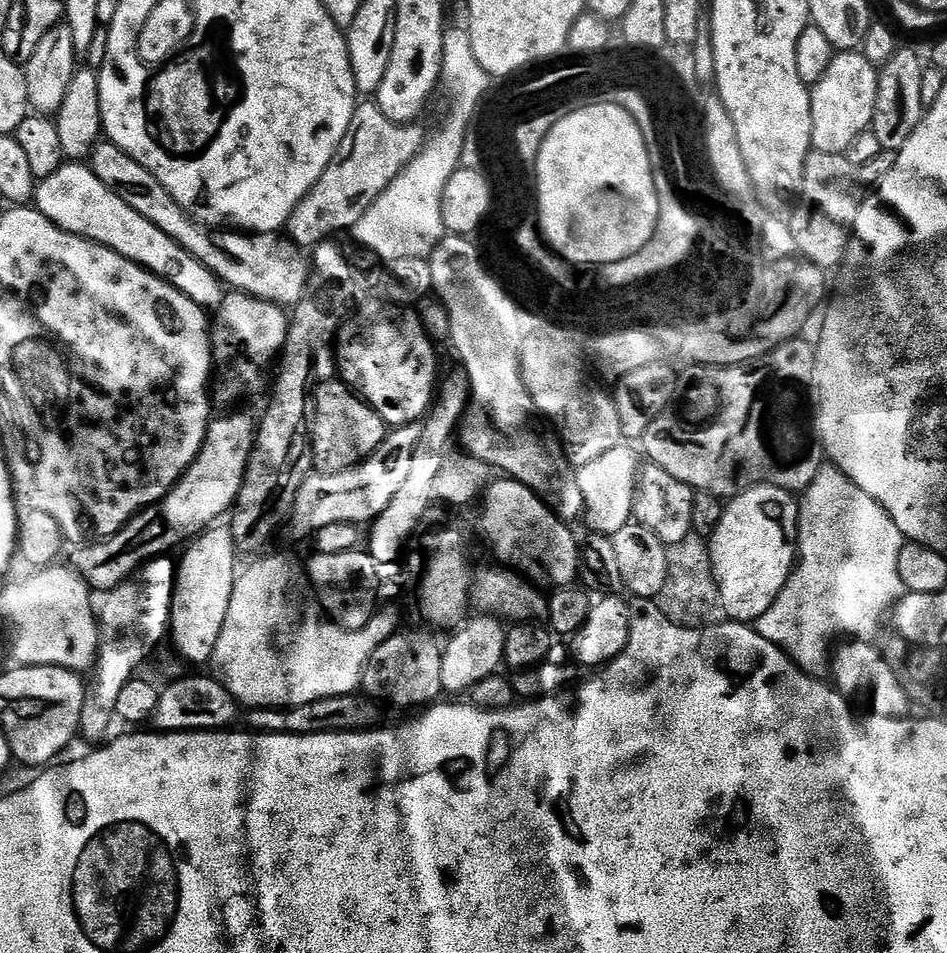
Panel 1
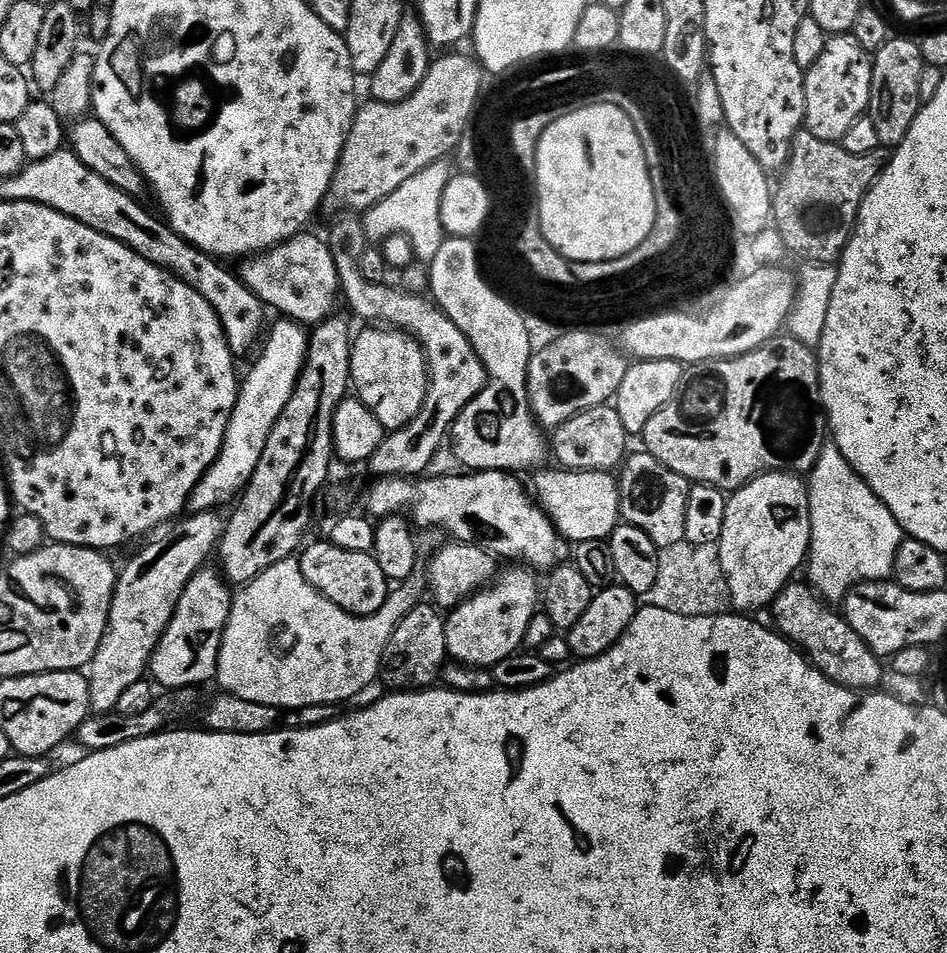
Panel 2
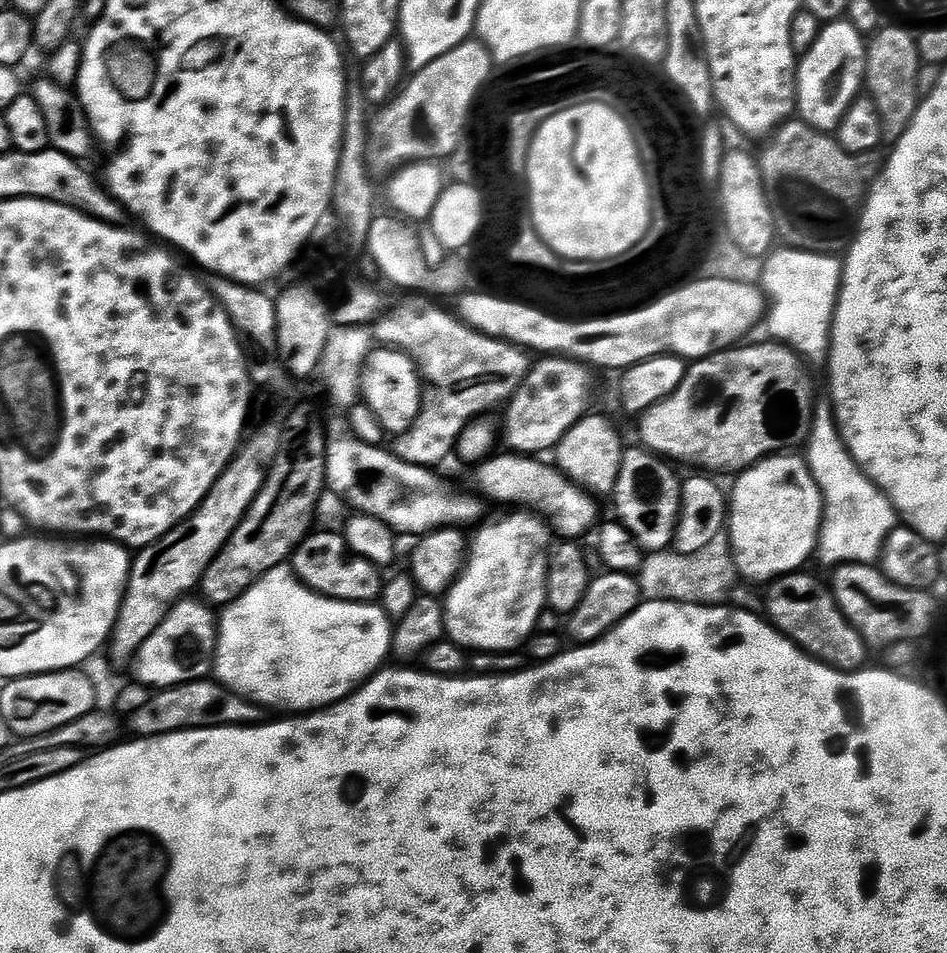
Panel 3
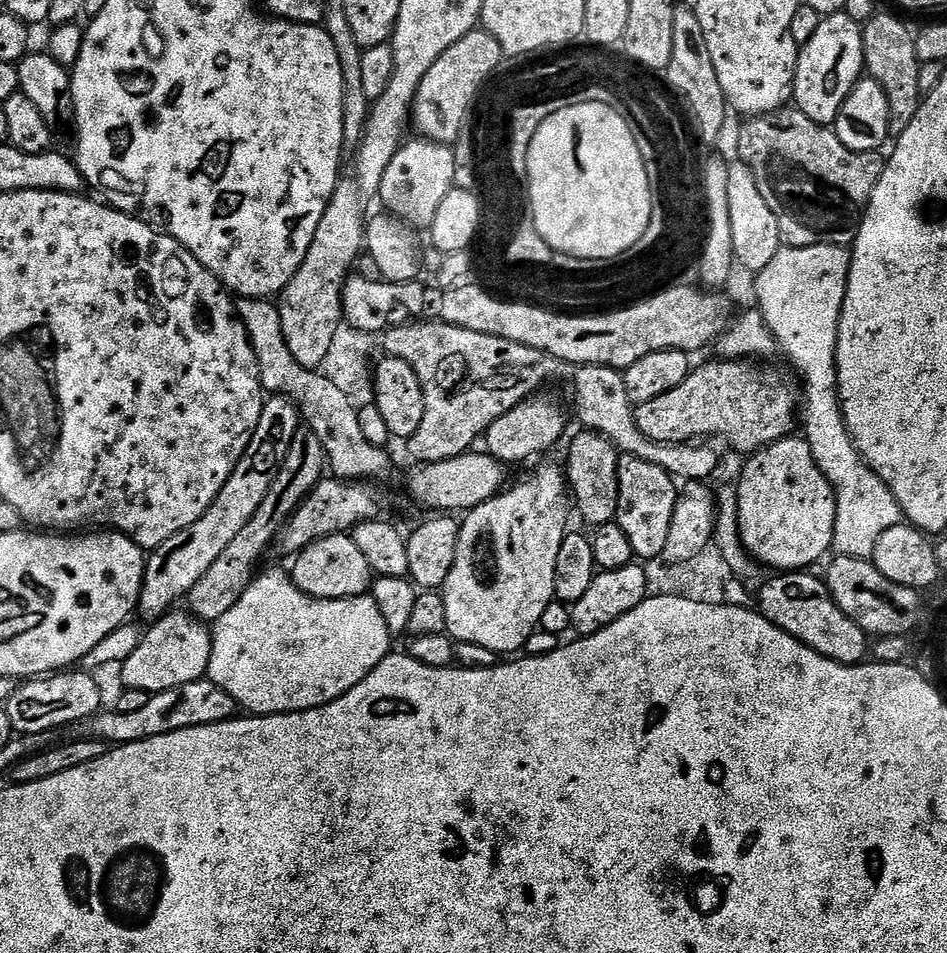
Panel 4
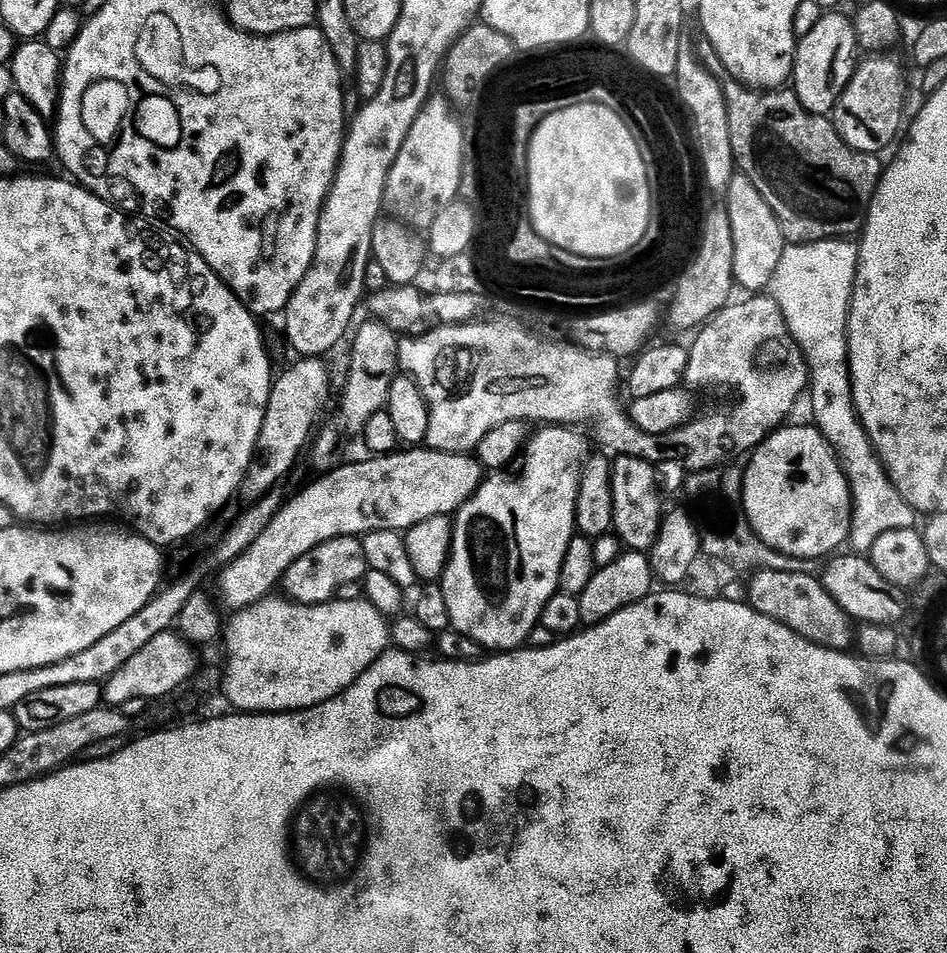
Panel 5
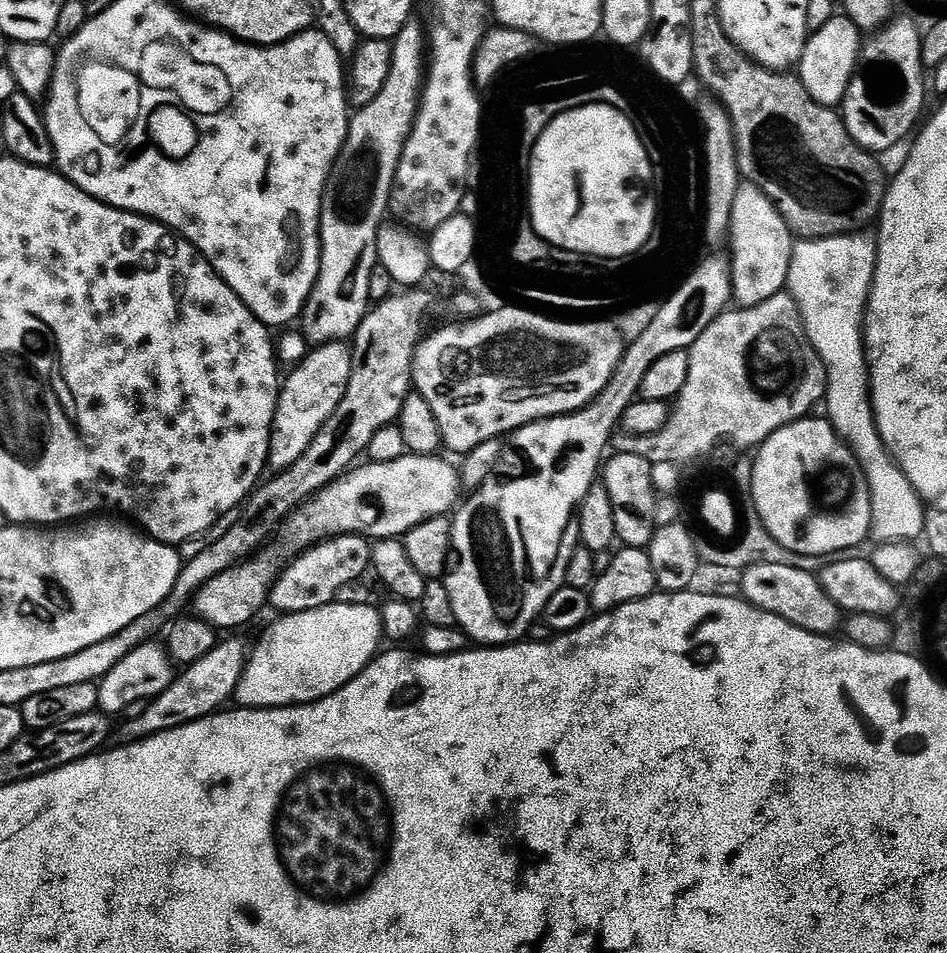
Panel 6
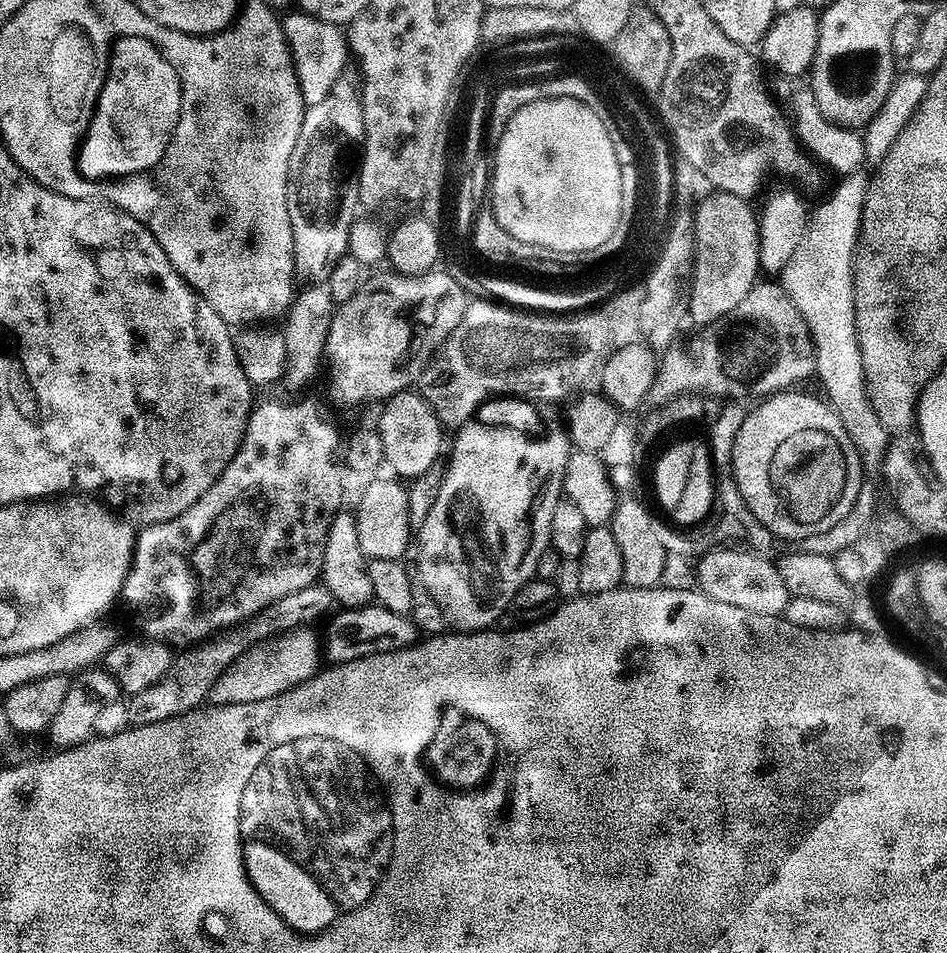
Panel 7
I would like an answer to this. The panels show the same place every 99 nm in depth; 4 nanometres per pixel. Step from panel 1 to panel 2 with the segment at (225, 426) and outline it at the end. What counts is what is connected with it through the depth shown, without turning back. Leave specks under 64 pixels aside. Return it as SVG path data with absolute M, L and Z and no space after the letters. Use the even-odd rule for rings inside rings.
M280 318L277 321L273 328L271 325L267 329L264 349L263 344L259 349L260 357L253 362L252 369L245 376L243 373L239 381L236 405L230 414L220 453L198 486L194 486L186 505L189 513L218 510L222 504L231 505L239 497L258 466L258 458L262 458L262 450L266 448L266 438L270 438L274 422L296 389L296 382L306 360L309 333L305 325L297 324L291 318Z

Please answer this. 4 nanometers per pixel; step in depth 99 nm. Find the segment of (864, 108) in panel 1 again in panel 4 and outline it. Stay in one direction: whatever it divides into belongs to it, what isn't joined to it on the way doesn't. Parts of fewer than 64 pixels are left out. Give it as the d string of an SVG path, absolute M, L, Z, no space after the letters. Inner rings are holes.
M845 11L823 17L796 57L796 81L792 84L795 107L801 108L805 116L814 122L831 125L864 71L864 37L861 29Z

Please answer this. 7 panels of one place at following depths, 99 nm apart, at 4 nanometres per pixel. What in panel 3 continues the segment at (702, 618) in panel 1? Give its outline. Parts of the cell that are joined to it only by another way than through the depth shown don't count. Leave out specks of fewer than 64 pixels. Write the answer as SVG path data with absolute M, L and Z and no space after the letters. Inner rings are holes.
M727 531L717 537L703 550L693 554L682 554L675 549L664 549L649 553L638 573L641 597L651 603L666 601L682 602L686 605L725 605L734 588L738 573L732 558L732 545Z

